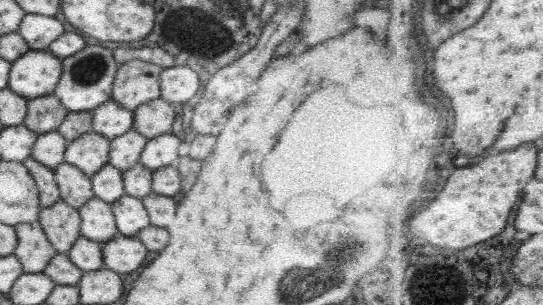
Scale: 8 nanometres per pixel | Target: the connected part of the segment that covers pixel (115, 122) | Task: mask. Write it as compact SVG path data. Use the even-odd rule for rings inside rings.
M108 100L91 111L92 131L112 140L129 132L133 126L133 112Z

